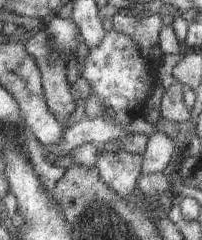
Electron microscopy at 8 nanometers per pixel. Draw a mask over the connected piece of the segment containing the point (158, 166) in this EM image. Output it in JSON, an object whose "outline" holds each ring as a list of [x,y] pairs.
{"outline":[[[160,131],[149,137],[146,152],[143,154],[142,174],[151,175],[164,173],[171,163],[175,146],[173,142]]]}

